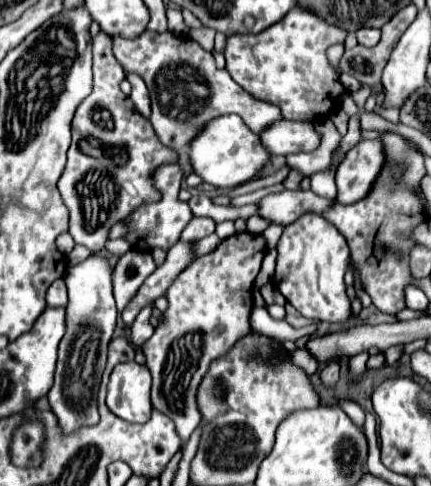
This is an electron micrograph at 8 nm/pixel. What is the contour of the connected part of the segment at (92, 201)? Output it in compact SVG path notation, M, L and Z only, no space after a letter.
M106 33L94 37L92 55L94 89L80 103L72 119L72 145L58 189L70 211L68 233L72 239L92 253L102 253L112 225L130 217L140 205L160 199L152 175L160 165L176 163L178 153L158 141L150 121L140 115L132 119L132 109L126 103L126 95L120 91L124 69L112 55L112 39Z

